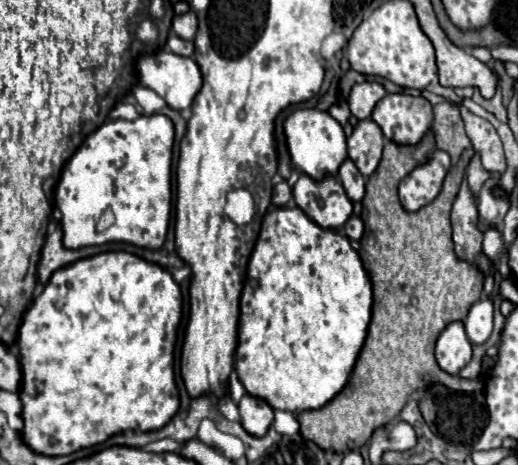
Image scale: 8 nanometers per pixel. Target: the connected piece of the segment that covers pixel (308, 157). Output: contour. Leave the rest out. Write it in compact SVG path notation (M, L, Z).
M296 109L284 121L284 135L286 135L286 145L288 145L292 167L298 173L312 177L314 181L320 181L326 175L332 175L332 177L338 175L340 165L348 159L346 135L342 131L342 125L334 117L330 117L326 111Z

